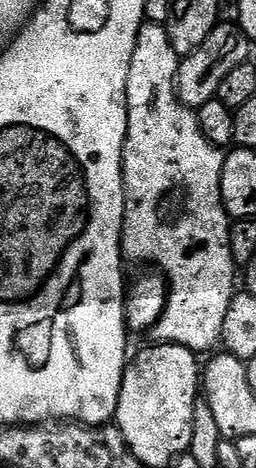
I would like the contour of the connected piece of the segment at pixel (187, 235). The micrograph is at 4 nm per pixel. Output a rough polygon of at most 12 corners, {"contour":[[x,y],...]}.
{"contour":[[145,22],[126,81],[125,260],[168,300],[156,343],[220,343],[238,287],[225,152]]}

